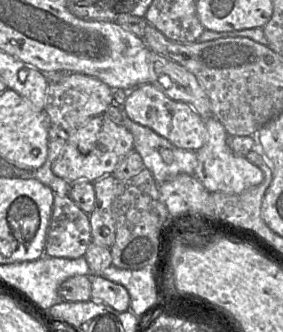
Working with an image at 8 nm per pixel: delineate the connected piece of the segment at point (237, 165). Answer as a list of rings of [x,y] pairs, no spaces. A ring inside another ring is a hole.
[[[215,117],[206,120],[207,140],[202,148],[196,151],[197,165],[194,176],[209,192],[222,192],[226,194],[239,194],[249,188],[260,184],[263,172],[245,156],[234,153],[227,143],[229,137],[223,124]]]

